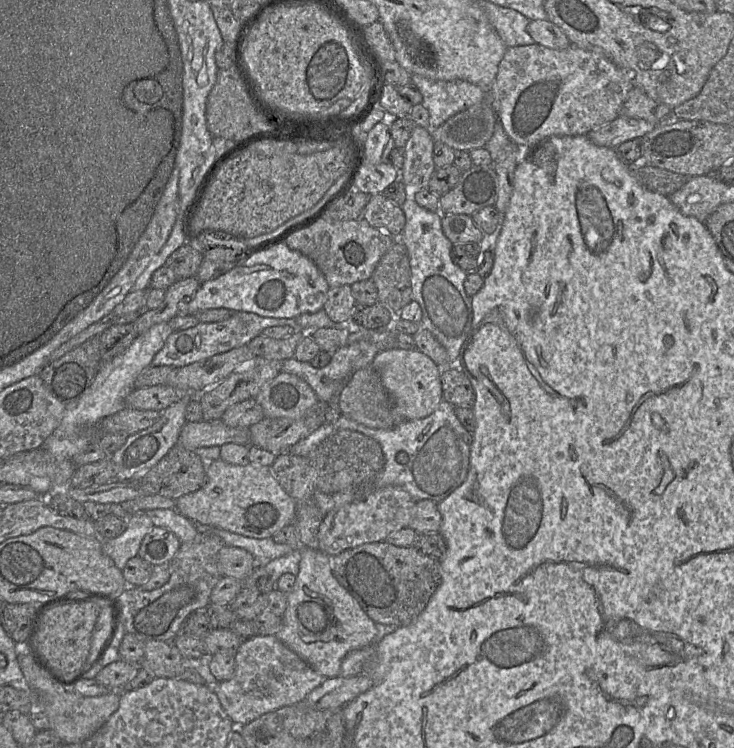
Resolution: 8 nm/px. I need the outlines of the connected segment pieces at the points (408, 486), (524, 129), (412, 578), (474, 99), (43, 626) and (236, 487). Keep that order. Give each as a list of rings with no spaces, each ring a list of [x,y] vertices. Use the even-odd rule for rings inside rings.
[[[442,400],[429,416],[403,421],[390,429],[374,429],[352,421],[340,413],[334,423],[324,423],[308,436],[289,448],[289,454],[305,456],[325,438],[338,430],[359,432],[377,441],[382,449],[385,464],[374,478],[374,490],[393,485],[406,490],[415,502],[429,499],[439,503],[465,480],[470,463],[472,434],[467,431],[455,412],[455,407]]]
[[[534,43],[507,49],[491,85],[491,94],[493,108],[508,138],[518,147],[534,149],[549,138],[588,135],[613,121],[621,114],[623,104],[633,87],[630,73],[602,54],[572,44],[565,49],[555,50]]]
[[[386,541],[372,542],[330,556],[337,581],[355,598],[362,610],[379,624],[406,626],[416,620],[440,582],[439,560],[414,546],[399,547]]]
[[[411,75],[422,95],[422,105],[429,112],[428,132],[448,118],[482,101],[483,90],[463,80],[439,81],[421,75]]]
[[[99,602],[67,603],[48,609],[42,616],[35,638],[39,655],[66,681],[74,680],[87,664],[93,630],[99,620]]]
[[[222,459],[205,462],[205,484],[175,500],[175,510],[197,526],[264,539],[271,538],[277,531],[294,523],[296,502],[274,477],[271,467],[251,463],[245,466],[233,465]]]

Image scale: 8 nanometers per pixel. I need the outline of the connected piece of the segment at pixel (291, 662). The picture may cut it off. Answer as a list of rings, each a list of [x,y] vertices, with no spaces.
[[[256,634],[249,639],[241,641],[234,658],[235,672],[232,678],[218,682],[210,689],[215,692],[223,710],[237,726],[243,726],[263,714],[303,701],[325,679],[275,635]]]

